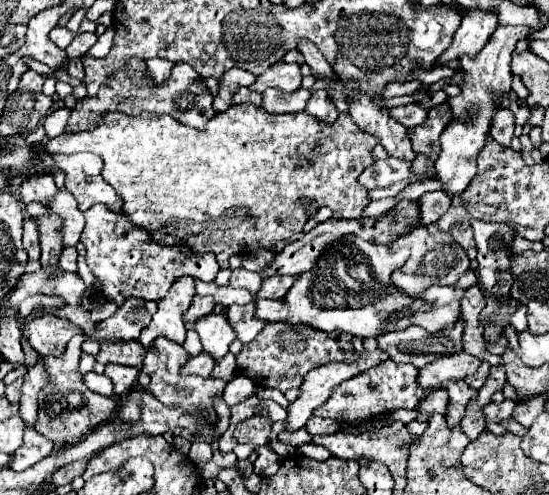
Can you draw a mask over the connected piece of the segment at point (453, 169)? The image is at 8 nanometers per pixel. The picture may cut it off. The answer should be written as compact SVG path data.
M499 26L493 36L489 38L489 44L475 56L475 58L461 58L461 68L465 70L461 94L455 98L449 98L449 108L453 112L453 118L449 126L441 134L441 154L435 162L437 178L443 182L443 190L449 196L455 196L463 192L469 182L475 176L475 166L481 148L485 146L485 140L489 136L489 126L493 112L497 112L499 104L497 98L505 98L511 92L511 80L513 74L509 70L511 52L515 50L515 42L521 38L527 38L533 30L523 26Z

